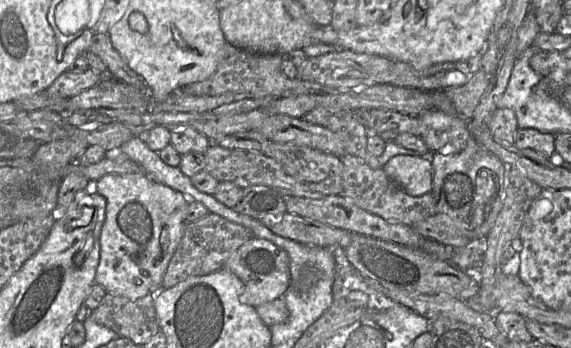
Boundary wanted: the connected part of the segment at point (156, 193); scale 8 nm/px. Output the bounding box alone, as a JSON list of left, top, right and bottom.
[95,173,191,300]

